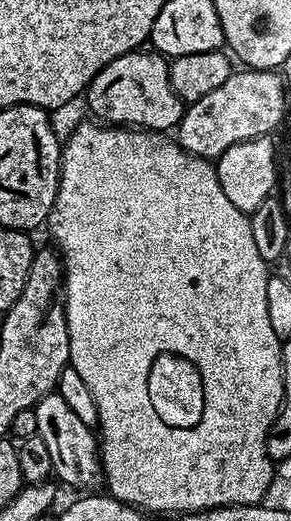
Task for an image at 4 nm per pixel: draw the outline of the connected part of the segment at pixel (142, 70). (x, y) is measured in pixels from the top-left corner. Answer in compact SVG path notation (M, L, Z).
M135 50L108 62L108 66L104 66L100 74L96 74L96 78L86 89L85 100L94 115L91 117L107 125L149 130L159 134L177 129L184 111L182 100L176 90L172 90L167 57L153 50Z

